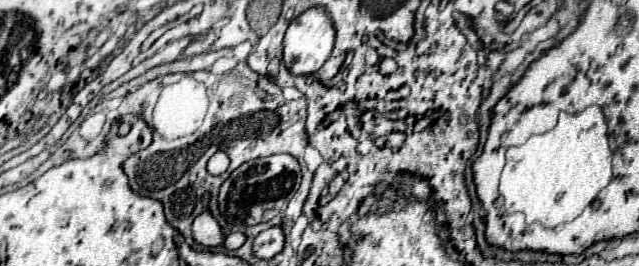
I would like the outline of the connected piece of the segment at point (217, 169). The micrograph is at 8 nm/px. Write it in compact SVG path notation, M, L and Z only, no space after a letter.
M215 152L207 164L207 170L213 174L213 176L219 176L223 174L225 170L229 168L229 156L225 152Z

